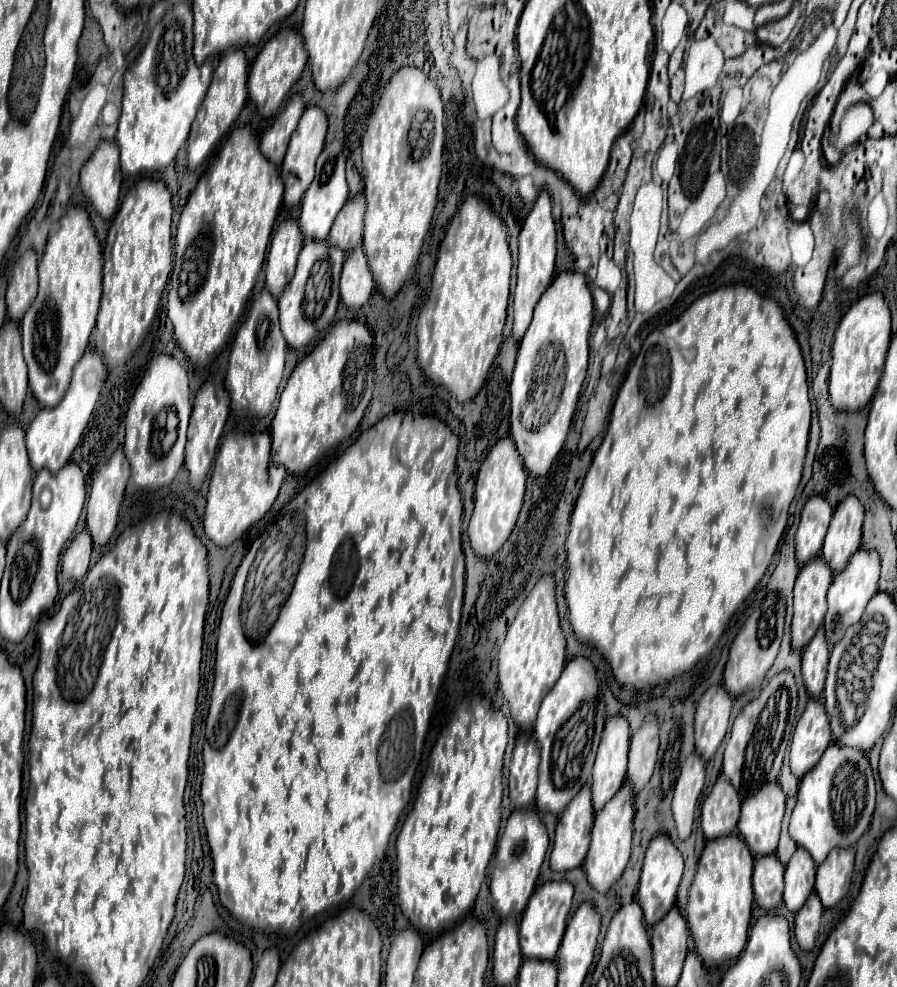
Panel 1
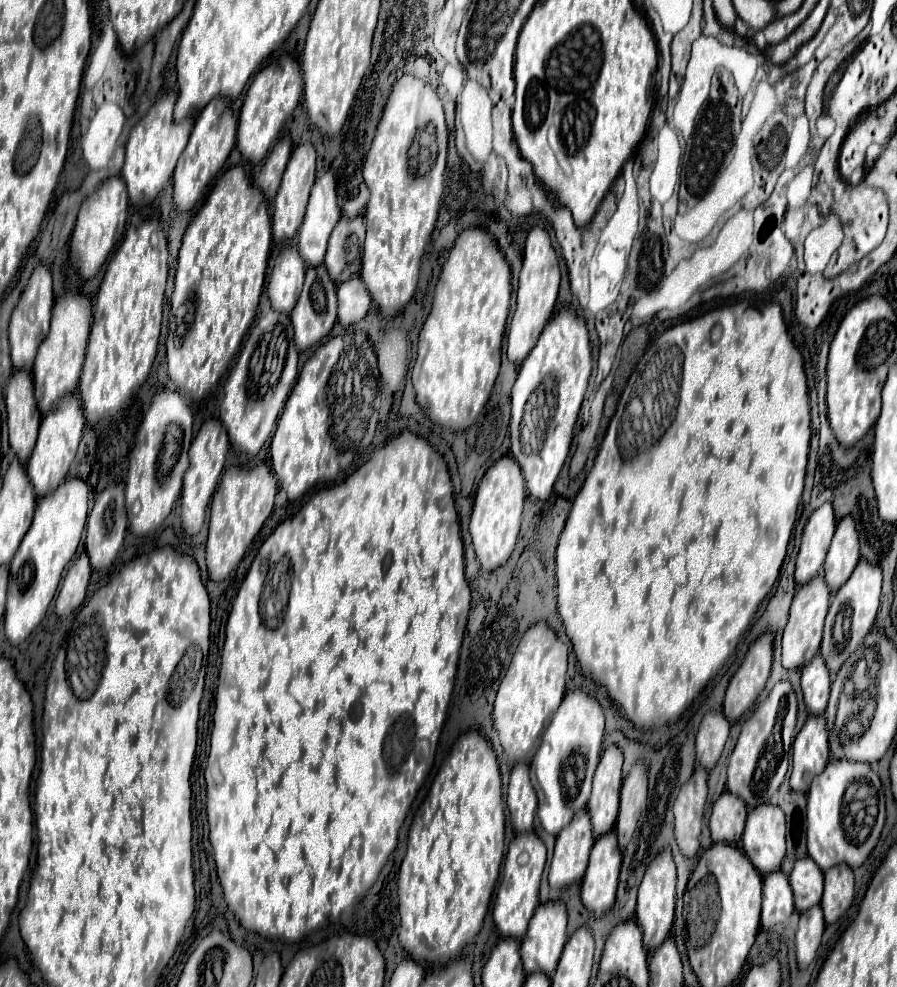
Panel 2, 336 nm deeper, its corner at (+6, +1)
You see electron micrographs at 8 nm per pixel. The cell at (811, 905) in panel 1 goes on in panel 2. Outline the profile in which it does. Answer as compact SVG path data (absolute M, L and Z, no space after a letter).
M815 905L813 909L805 911L799 919L799 929L795 935L795 953L799 969L807 969L807 965L815 959L823 931L825 931L823 911L819 905Z

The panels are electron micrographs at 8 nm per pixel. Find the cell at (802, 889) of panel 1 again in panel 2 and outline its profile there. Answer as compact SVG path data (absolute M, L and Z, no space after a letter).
M809 857L799 859L789 875L789 883L795 895L797 911L807 911L821 901L823 895L823 871Z

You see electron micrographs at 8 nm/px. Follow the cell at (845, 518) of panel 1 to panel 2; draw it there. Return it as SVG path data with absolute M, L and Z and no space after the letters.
M851 517L839 521L833 535L827 559L825 559L825 581L831 591L837 591L853 573L859 561L859 537Z

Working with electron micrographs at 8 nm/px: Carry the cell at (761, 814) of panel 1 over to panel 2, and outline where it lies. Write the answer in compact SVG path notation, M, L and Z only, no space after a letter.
M759 805L749 813L743 849L761 875L779 871L785 857L785 815L777 805Z

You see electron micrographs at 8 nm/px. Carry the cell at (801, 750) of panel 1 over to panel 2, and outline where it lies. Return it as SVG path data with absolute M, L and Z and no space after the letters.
M809 715L807 723L799 731L793 743L793 771L791 789L807 793L815 775L819 775L829 763L827 727L823 715Z

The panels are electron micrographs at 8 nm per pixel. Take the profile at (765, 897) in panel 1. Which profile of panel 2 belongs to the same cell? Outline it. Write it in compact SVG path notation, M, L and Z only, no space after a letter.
M781 871L765 875L763 877L761 927L769 931L779 925L785 925L793 911L795 911L793 891L791 891L787 875L783 875Z

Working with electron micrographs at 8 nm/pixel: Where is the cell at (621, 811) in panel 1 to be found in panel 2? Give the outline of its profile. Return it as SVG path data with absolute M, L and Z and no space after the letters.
M607 833L595 841L589 867L581 883L581 901L595 917L601 917L613 907L619 869L621 851L617 847L617 837L615 833Z

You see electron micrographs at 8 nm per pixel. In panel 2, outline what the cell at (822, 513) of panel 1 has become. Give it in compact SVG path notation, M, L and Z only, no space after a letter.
M823 503L809 517L803 529L801 549L797 555L797 569L795 569L797 585L805 585L807 581L811 581L811 577L819 575L819 569L823 567L835 527L837 527L837 519L833 515L831 503Z

